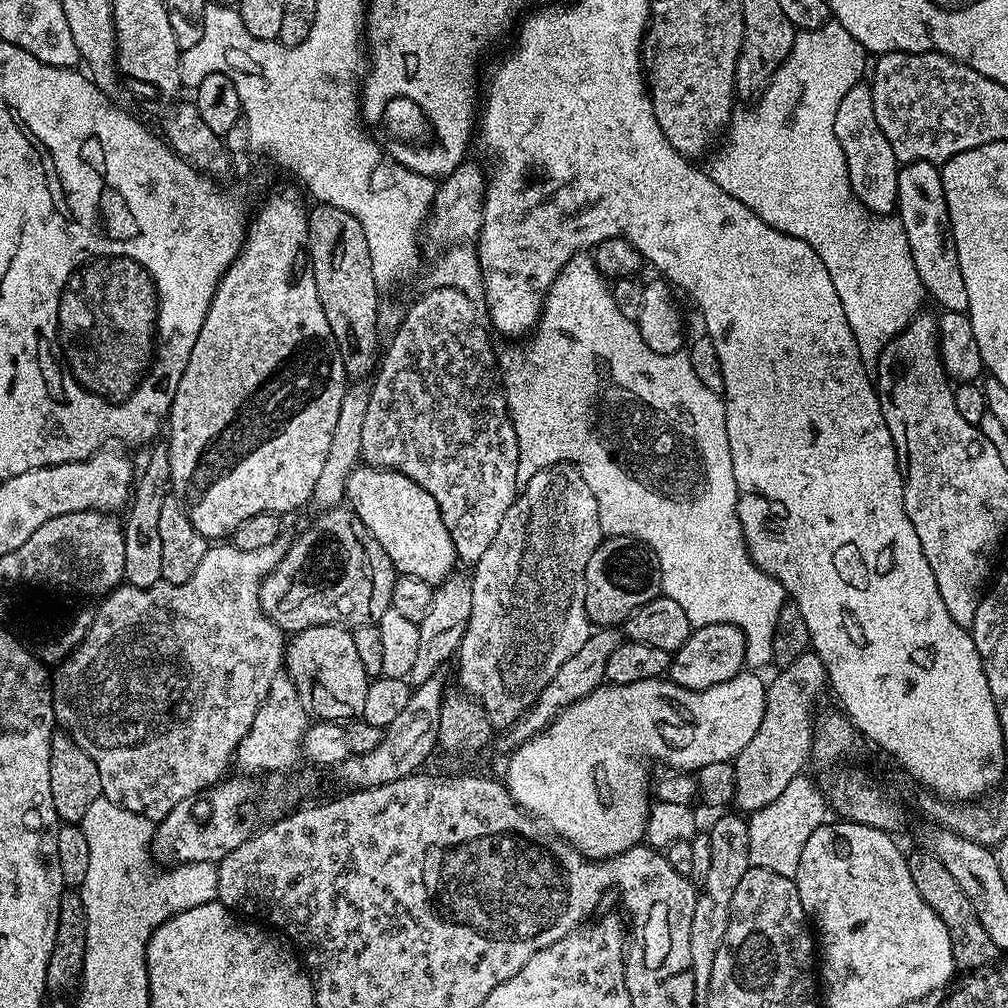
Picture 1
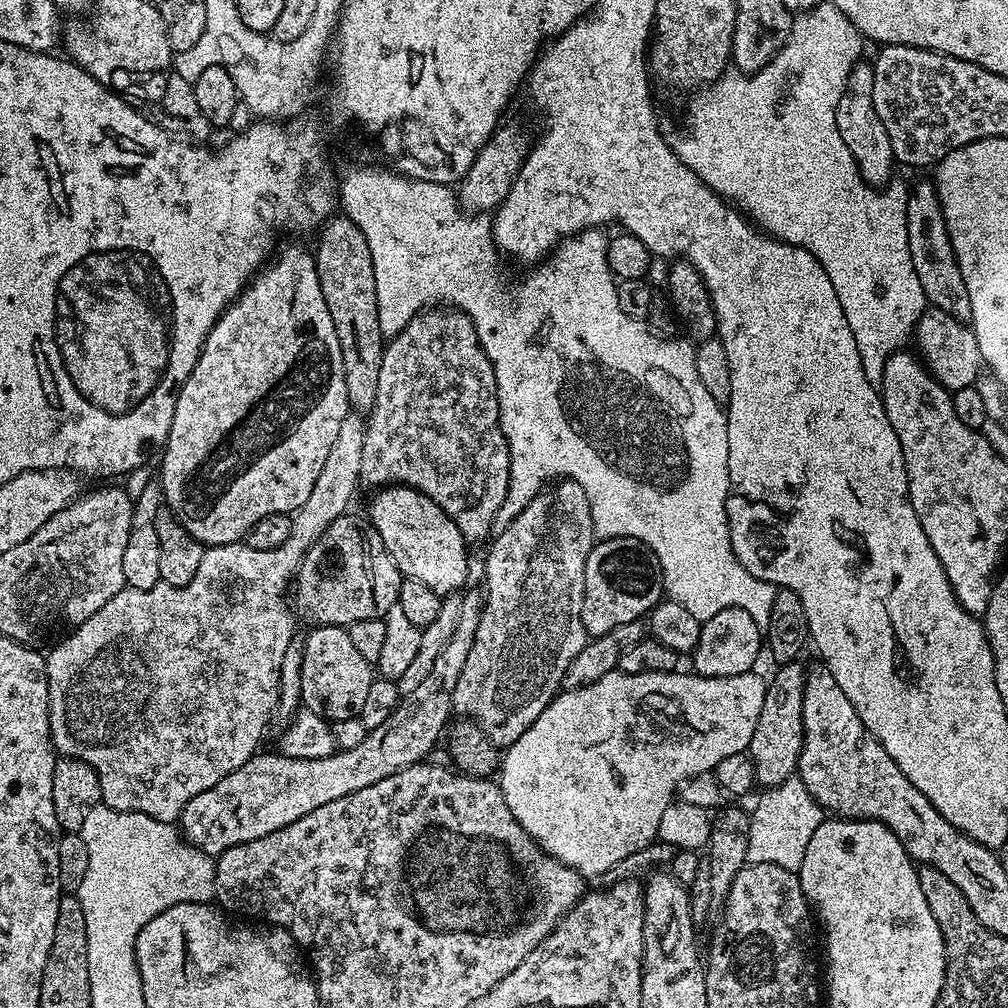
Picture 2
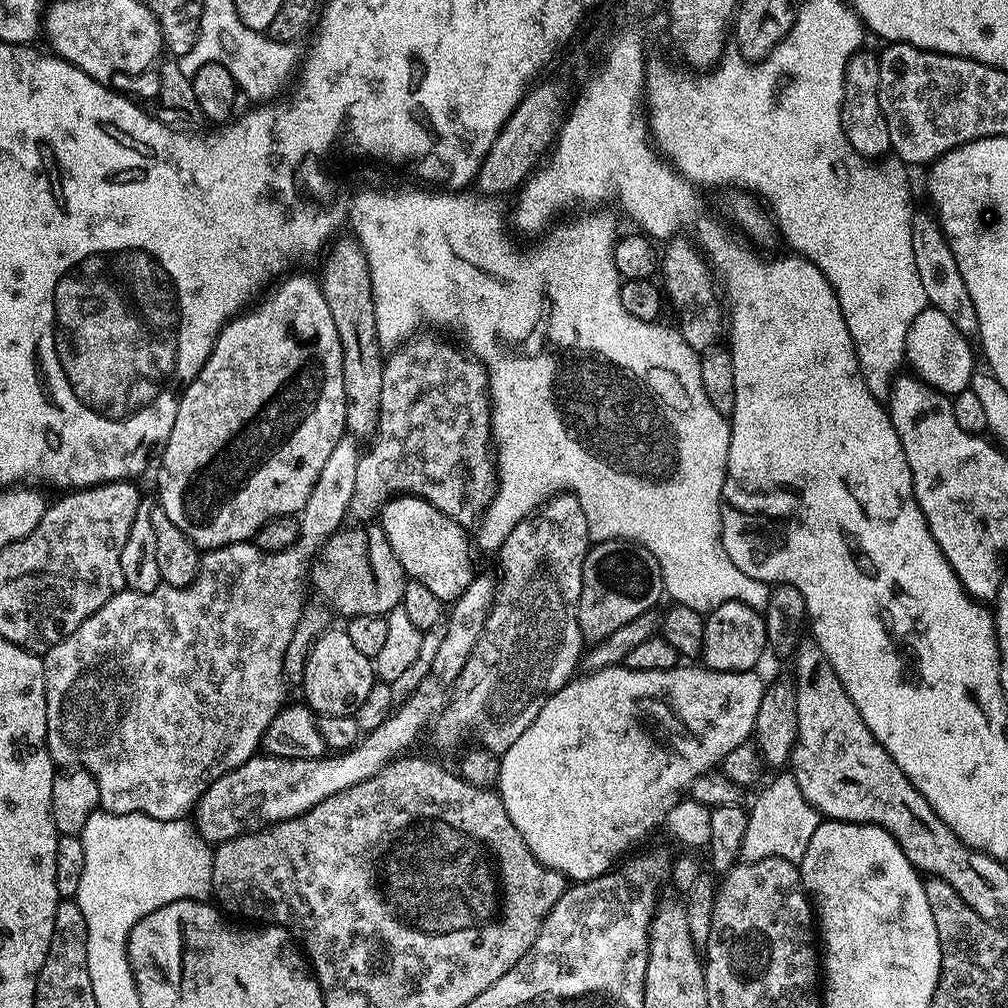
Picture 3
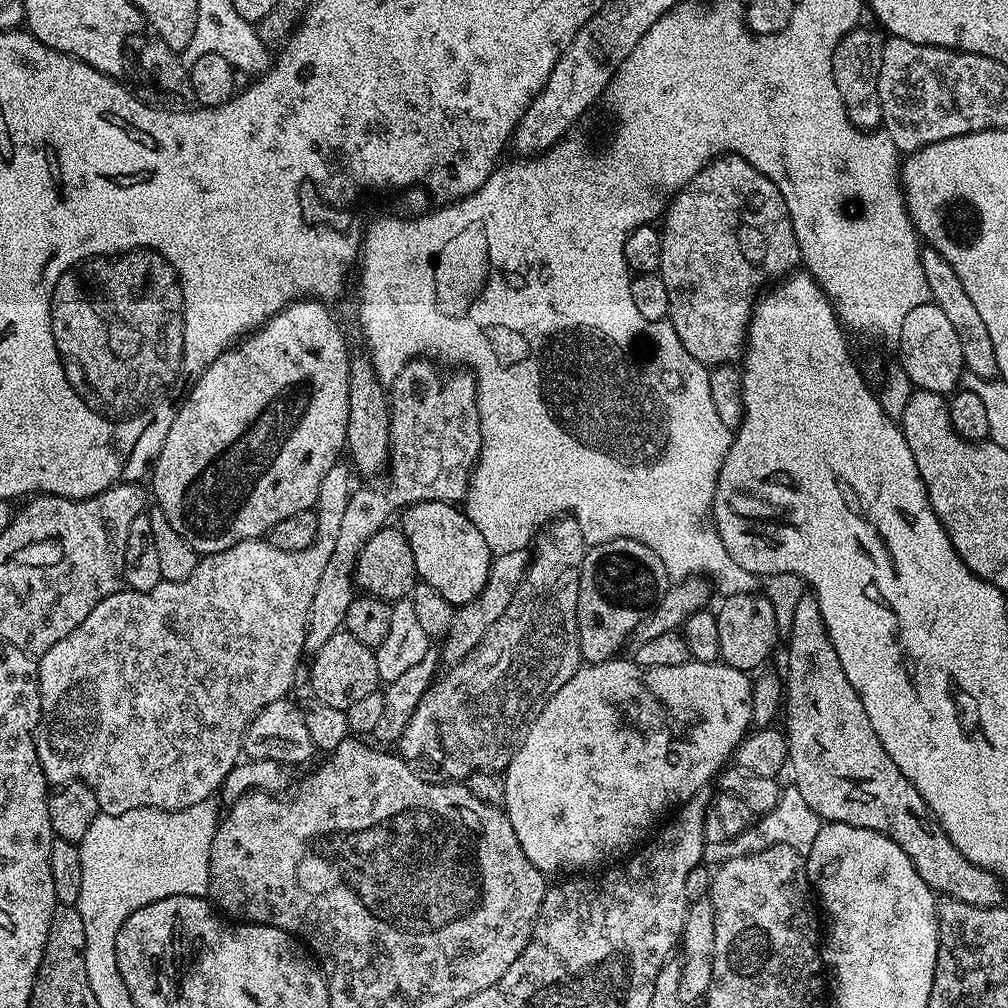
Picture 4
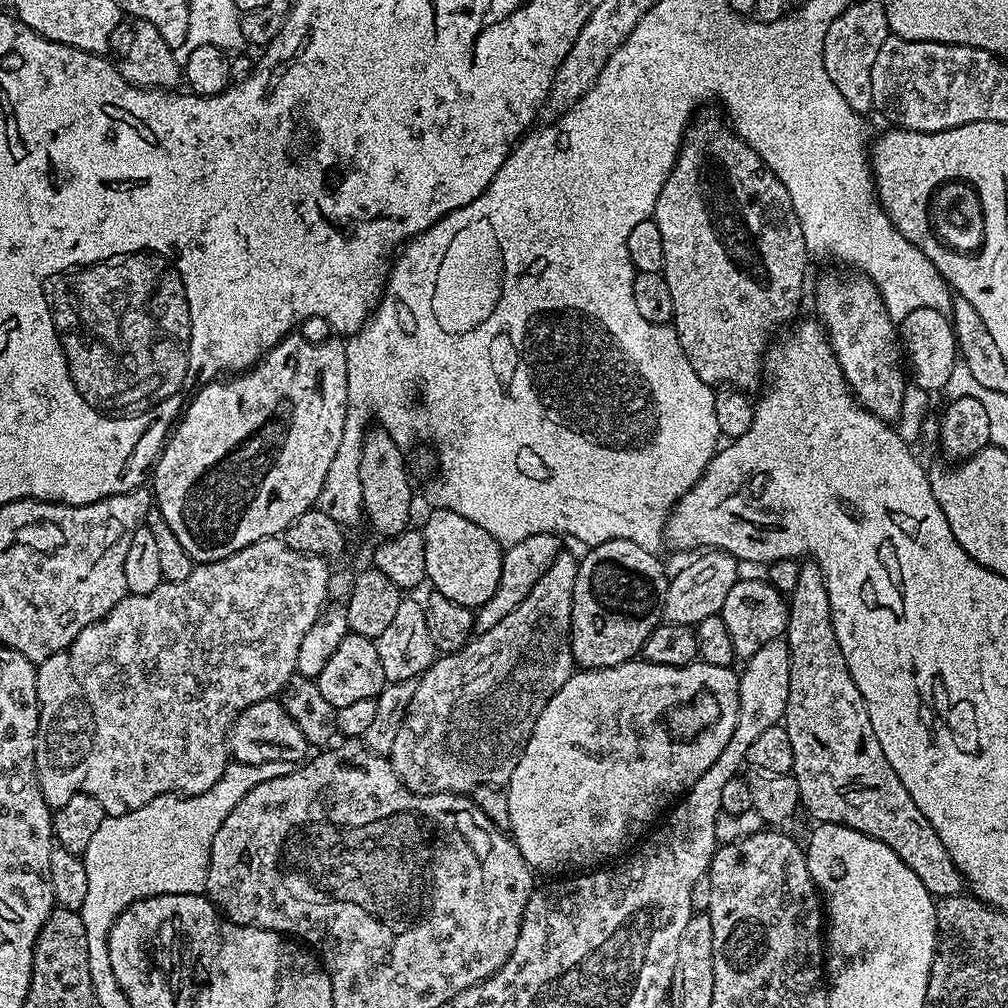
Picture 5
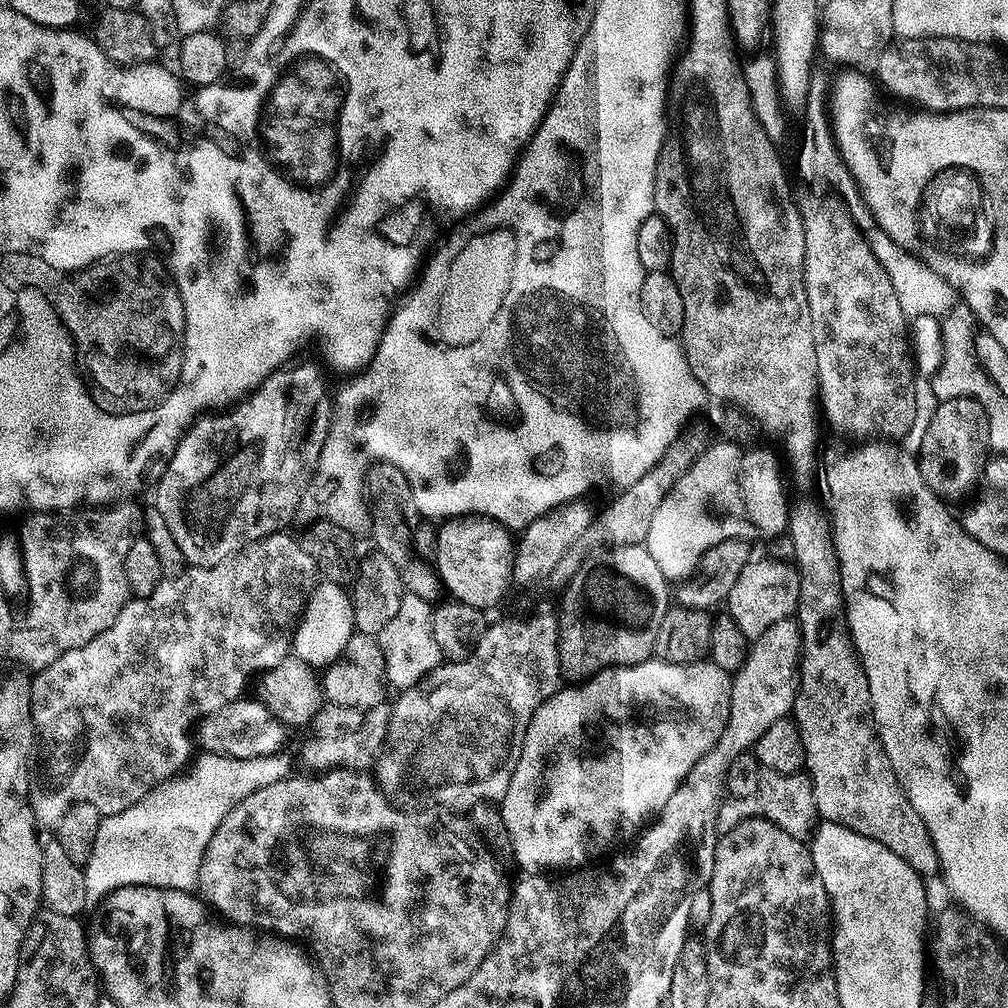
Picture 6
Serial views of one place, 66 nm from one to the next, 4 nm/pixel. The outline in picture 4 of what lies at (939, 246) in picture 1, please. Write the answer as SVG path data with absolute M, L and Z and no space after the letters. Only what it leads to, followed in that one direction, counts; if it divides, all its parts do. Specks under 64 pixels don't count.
M931 246L921 251L920 261L926 274L931 302L946 312L951 325L954 326L955 333L958 334L959 343L962 346L964 368L971 375L983 380L997 379L1000 371L998 358L994 354L994 342L990 342L990 330L986 330L986 322L982 322L978 310L974 307L974 301L970 298L970 294L966 294L966 286L962 286L962 278L954 274L954 268L950 266L950 262L946 262L946 258L942 258L942 254Z

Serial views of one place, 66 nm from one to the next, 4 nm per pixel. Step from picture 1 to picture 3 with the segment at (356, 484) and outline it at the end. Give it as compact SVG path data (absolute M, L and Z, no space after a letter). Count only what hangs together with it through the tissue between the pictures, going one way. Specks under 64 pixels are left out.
M418 496L395 497L384 505L378 524L383 528L396 557L402 562L405 573L411 579L422 582L426 590L438 594L440 600L456 600L466 586L470 586L474 569L469 533L468 536L464 533L467 532L465 525L442 514L442 510L434 507L429 500L421 500Z

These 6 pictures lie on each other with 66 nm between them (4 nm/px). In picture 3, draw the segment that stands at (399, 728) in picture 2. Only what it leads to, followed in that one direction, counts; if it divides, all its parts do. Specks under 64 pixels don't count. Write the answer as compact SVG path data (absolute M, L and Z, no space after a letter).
M480 574L473 575L470 586L466 586L462 595L451 601L447 609L446 619L442 624L444 632L439 633L438 654L434 654L434 662L430 665L426 678L418 682L418 690L410 693L408 699L395 709L394 714L388 716L386 722L382 722L382 726L367 733L355 746L343 754L328 754L314 760L257 754L242 762L242 766L230 768L217 778L200 795L200 802L194 809L194 823L200 836L215 846L241 835L245 827L244 804L248 808L256 807L257 814L264 822L301 816L318 802L358 782L364 782L401 754L407 753L407 748L415 742L420 730L427 722L429 725L433 718L439 716L445 704L449 703L456 680L466 666L466 658L470 658L486 626L486 618L492 609L497 589L496 580L492 581L490 577Z

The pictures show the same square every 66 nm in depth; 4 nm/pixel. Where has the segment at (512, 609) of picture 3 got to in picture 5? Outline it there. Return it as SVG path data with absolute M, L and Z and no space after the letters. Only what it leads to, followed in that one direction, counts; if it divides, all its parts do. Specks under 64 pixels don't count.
M568 550L559 552L554 558L554 562L546 570L546 574L542 574L542 578L538 578L538 582L534 582L530 594L526 594L526 598L522 598L522 602L518 602L518 606L514 610L510 610L510 614L506 614L506 618L502 618L502 622L498 622L498 626L473 635L472 639L459 652L444 654L433 660L432 665L424 671L424 675L416 680L414 698L410 698L408 712L404 715L404 721L398 730L398 738L394 738L394 746L390 753L392 767L402 774L402 783L405 788L415 792L417 796L429 796L439 792L471 794L475 788L483 784L506 786L510 782L510 778L514 774L514 766L518 766L520 755L524 751L524 743L528 741L534 730L534 722L538 722L538 714L542 714L546 702L550 702L550 698L554 698L554 694L558 694L558 690L562 690L562 686L571 678L574 671L571 635L572 599L574 598L577 563L577 557L572 557Z

